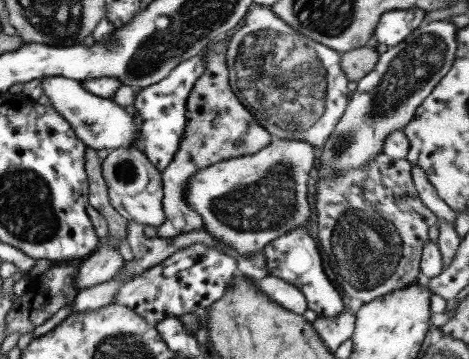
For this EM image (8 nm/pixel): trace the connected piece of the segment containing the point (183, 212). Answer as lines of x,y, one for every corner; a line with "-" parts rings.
225,36
222,40
215,40
208,44
207,54
205,54
205,72
197,78
196,82
193,82
193,88
185,102
188,112
185,116
187,124
185,124
183,138
179,140
177,152
173,154
171,162
160,171
164,220
159,224
159,228
156,228
157,238
173,238
202,228
201,216
193,212
183,198
185,183
193,173
222,160
253,154
273,140
273,136
257,124
252,114
231,92
227,64
225,64
227,41
229,37

